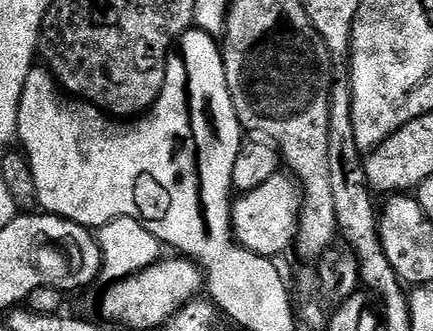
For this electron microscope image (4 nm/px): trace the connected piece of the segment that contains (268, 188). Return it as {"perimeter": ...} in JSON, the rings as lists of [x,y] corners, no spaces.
{"perimeter":[[[289,174],[267,178],[263,186],[257,186],[255,190],[238,195],[231,208],[231,223],[237,243],[257,256],[277,258],[288,244],[290,247],[294,243],[299,221],[301,189]]]}

